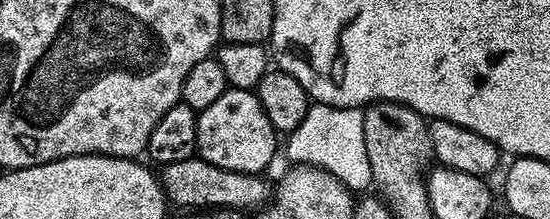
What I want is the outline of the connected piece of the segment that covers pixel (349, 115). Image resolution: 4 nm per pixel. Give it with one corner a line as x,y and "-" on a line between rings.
310,105
307,116
303,116
303,124
291,131
283,142
283,154
290,158
290,163
299,166
314,166
325,170
335,180
339,180
350,192
370,189
373,186
371,160
367,160
367,140
363,140
363,120
365,111
361,108
339,108
338,106

